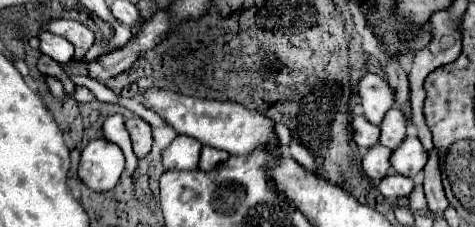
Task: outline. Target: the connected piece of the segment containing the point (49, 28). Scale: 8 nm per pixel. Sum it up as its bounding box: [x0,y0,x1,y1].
[42,18,94,60]

